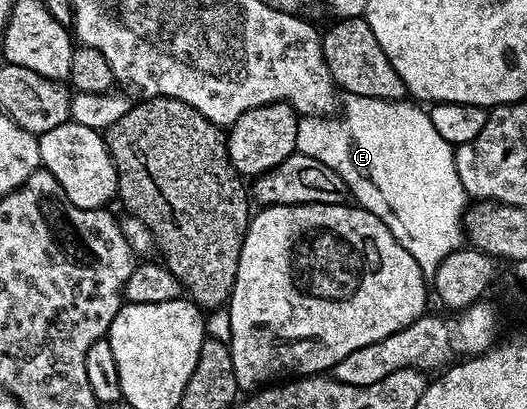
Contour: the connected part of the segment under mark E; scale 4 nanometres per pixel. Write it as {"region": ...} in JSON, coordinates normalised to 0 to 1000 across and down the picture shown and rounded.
{"region":[[[662,232],[655,244],[657,249],[651,257],[647,249],[645,274],[639,281],[581,281],[567,293],[565,318],[562,320],[564,372],[584,379],[584,389],[600,389],[607,399],[615,399],[615,408],[630,408],[630,418],[638,418],[638,428],[645,428],[645,438],[653,438],[653,447],[664,462],[664,482],[685,509],[694,511],[706,526],[713,526],[713,535],[721,535],[721,545],[729,545],[729,555],[736,555],[736,565],[744,565],[744,575],[751,575],[759,604],[767,604],[767,614],[774,614],[774,623],[782,623],[782,633],[789,633],[801,667],[822,672],[835,653],[835,643],[843,643],[843,633],[852,619],[879,606],[880,599],[880,513],[886,509],[888,484],[873,447],[873,428],[865,428],[863,357],[852,355],[829,325],[827,311],[820,311],[814,274],[784,244],[731,247],[691,232]]]}

